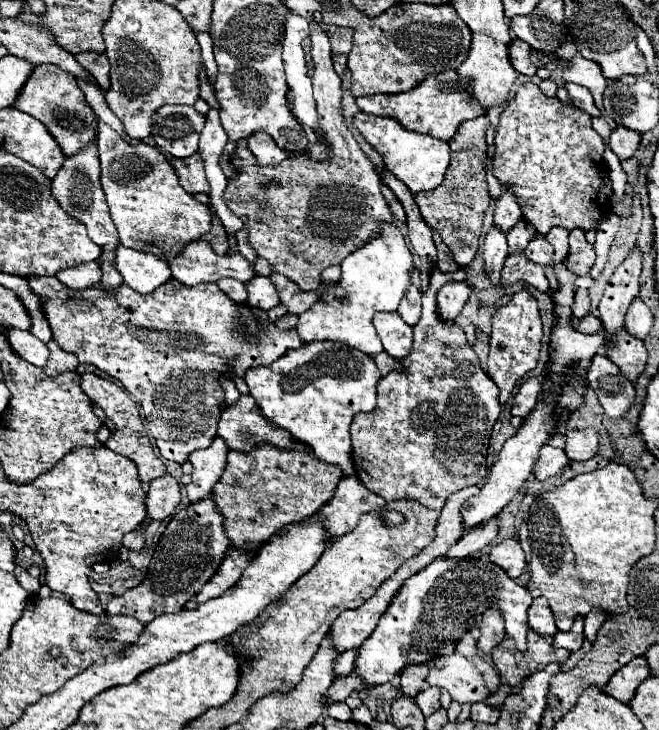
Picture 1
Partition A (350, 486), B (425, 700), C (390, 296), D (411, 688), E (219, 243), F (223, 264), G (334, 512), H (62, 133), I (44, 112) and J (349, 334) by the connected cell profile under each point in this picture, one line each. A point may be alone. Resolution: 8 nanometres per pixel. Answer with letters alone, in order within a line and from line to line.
A G
B
C J
D
E
F
H I

